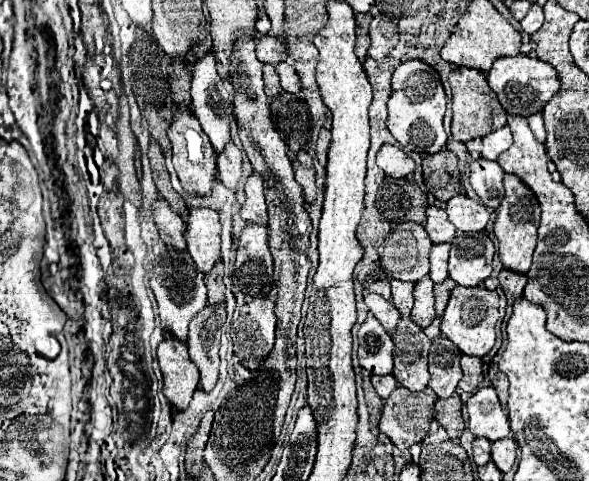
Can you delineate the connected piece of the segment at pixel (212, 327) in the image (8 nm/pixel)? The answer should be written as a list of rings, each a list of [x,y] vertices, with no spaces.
[[[208,305],[190,323],[188,351],[190,359],[200,371],[200,385],[204,393],[210,393],[218,383],[220,367],[220,335],[226,321],[226,305]]]

